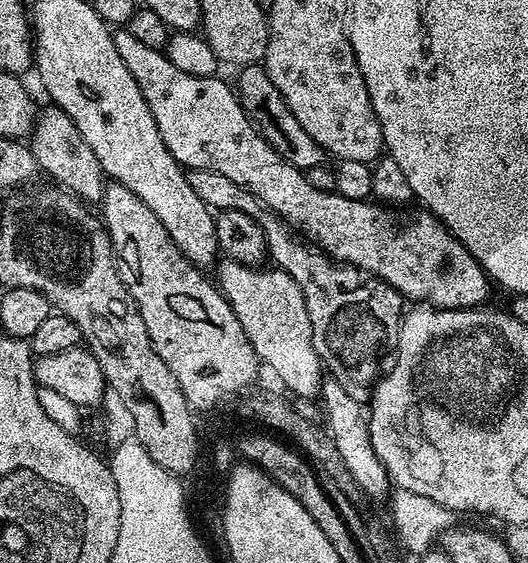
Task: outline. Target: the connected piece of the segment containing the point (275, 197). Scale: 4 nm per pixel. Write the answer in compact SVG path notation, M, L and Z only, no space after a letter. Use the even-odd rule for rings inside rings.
M126 31L115 33L117 55L125 59L125 67L129 67L129 75L137 79L137 87L141 87L141 95L145 95L145 103L149 103L149 111L153 111L153 119L157 123L157 131L161 131L161 139L165 139L165 147L177 159L179 164L188 170L208 169L225 175L225 179L233 179L233 183L245 185L254 197L271 212L283 218L288 225L294 227L306 240L318 245L328 257L340 262L355 265L356 270L379 280L389 283L401 296L411 303L430 303L436 309L474 309L482 306L483 301L493 290L493 282L479 265L467 248L453 236L434 213L426 208L416 208L416 213L403 213L395 218L390 208L370 200L354 201L345 199L337 191L326 193L317 191L309 183L306 172L293 167L283 160L269 143L259 134L258 128L251 122L247 112L241 107L238 96L230 84L222 81L219 75L198 77L179 71L170 62L166 52L145 47L138 39Z

